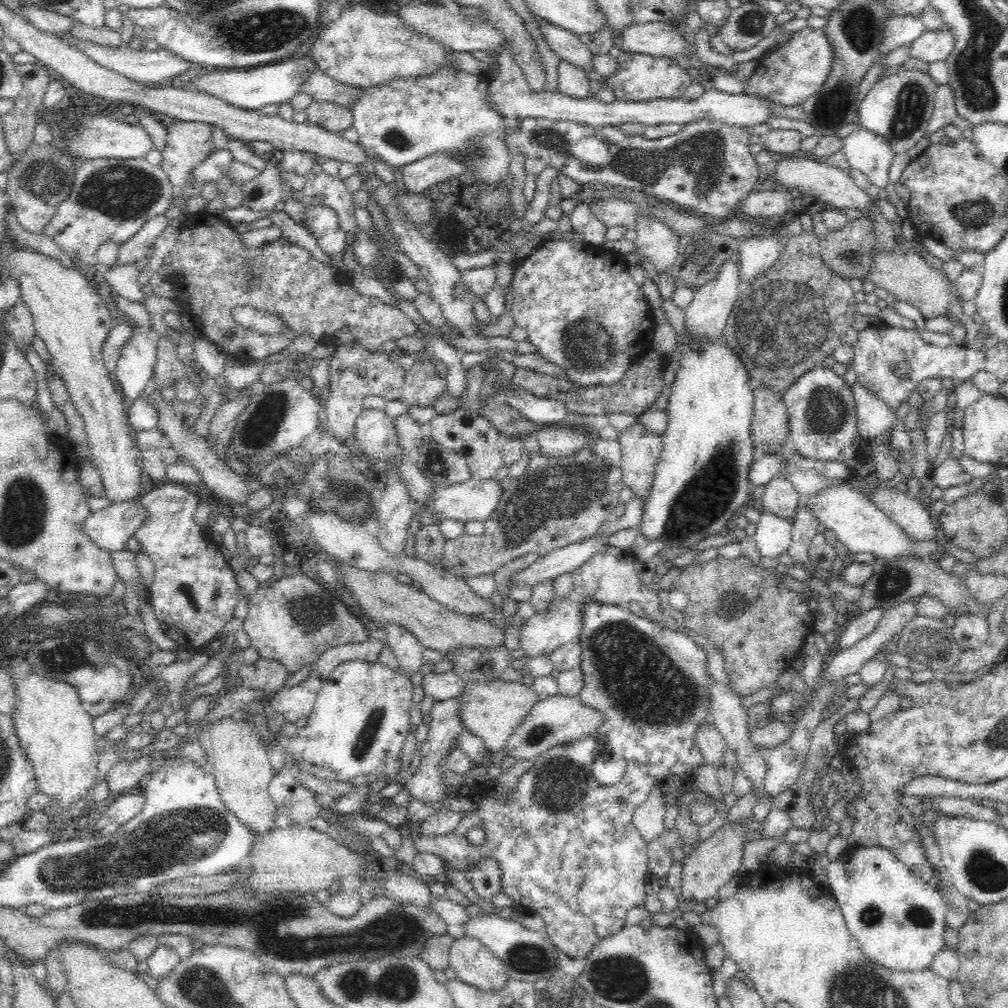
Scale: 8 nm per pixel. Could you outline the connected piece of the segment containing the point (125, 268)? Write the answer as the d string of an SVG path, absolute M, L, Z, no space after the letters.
M130 262L103 271L103 276L109 286L125 299L144 304L146 295L136 279L139 275L138 264Z

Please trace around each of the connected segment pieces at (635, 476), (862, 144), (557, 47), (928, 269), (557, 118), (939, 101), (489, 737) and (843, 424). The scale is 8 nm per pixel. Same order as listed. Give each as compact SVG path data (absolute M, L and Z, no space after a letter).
M632 424L630 428L618 434L619 445L621 446L621 464L619 466L622 472L622 482L626 488L632 490L634 497L646 501L648 492L650 492L655 476L656 466L659 464L660 456L663 450L663 440L661 435L654 434L646 430L641 424Z
M864 127L856 128L852 134L841 138L840 152L844 153L851 168L866 175L872 192L886 189L890 183L889 168L896 154L881 136Z
M537 19L536 23L550 50L559 56L559 60L570 62L586 72L594 72L594 55L580 37L569 30L539 22Z
M898 248L892 253L875 250L875 266L872 275L866 280L870 280L874 286L884 288L890 294L894 294L896 300L914 306L925 320L936 320L938 316L948 316L950 304L958 302L963 305L965 302L962 300L962 295L958 294L955 283L948 280L945 272L930 266L917 252L902 253Z
M502 48L497 53L500 60L500 73L489 78L484 99L487 100L496 112L499 112L506 120L513 118L544 118L554 122L575 122L590 128L603 126L620 126L625 123L640 123L646 126L659 124L684 124L686 121L696 119L710 119L729 125L758 126L766 124L776 116L772 102L764 98L747 94L728 94L724 91L712 88L704 92L698 100L660 99L647 100L646 102L628 102L615 100L612 103L604 103L596 98L570 98L566 94L556 91L533 91L526 82L526 77L520 69L520 65L514 60L512 52Z
M949 83L937 85L934 98L933 113L927 124L928 132L932 134L948 124L953 124L961 130L964 137L970 139L971 124L958 113L955 94Z
M490 680L472 684L471 688L460 698L463 698L463 726L475 736L478 736L487 750L496 752L506 746L516 728L527 718L533 707L539 702L535 691L520 681L504 682Z
M822 365L807 369L794 384L788 387L788 390L784 391L782 399L788 411L790 432L788 432L787 442L791 450L803 458L812 459L814 462L818 460L840 462L859 477L873 470L872 458L868 455L869 439L861 436L858 431L854 393L844 379L834 373L833 369Z

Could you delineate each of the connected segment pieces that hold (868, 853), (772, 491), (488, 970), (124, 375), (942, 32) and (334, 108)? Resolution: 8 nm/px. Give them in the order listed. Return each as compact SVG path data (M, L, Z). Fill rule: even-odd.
M880 845L848 848L836 862L824 862L830 892L841 908L852 936L870 960L890 969L911 971L931 966L933 956L946 946L943 898L934 886L916 876L893 852Z
M784 477L771 480L760 496L764 509L780 518L792 521L800 507L800 496L793 484Z
M462 930L462 934L454 938L448 958L449 967L455 970L455 978L480 991L499 989L508 979L504 963L466 931Z
M134 334L122 348L112 377L121 388L128 409L137 398L142 397L146 383L153 377L157 359L155 344L155 338L144 339Z
M943 27L938 32L925 30L909 44L908 54L909 58L931 65L934 62L945 62L952 49L953 36L949 34L947 28Z
M314 101L305 110L307 122L333 133L344 133L353 126L353 111L330 102Z

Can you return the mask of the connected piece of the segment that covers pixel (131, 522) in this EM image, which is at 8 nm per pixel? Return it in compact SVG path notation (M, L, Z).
M138 500L126 504L112 504L92 513L79 528L98 548L113 553L122 551L126 542L145 517Z

